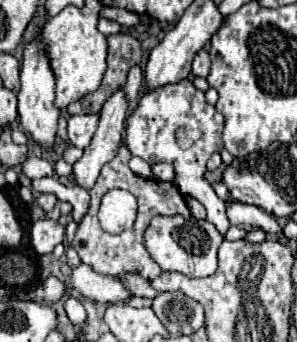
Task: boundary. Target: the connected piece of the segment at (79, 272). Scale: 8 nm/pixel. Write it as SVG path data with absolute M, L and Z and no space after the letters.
M84 263L72 269L71 287L78 289L82 297L98 303L118 303L130 295L120 279L98 275Z

